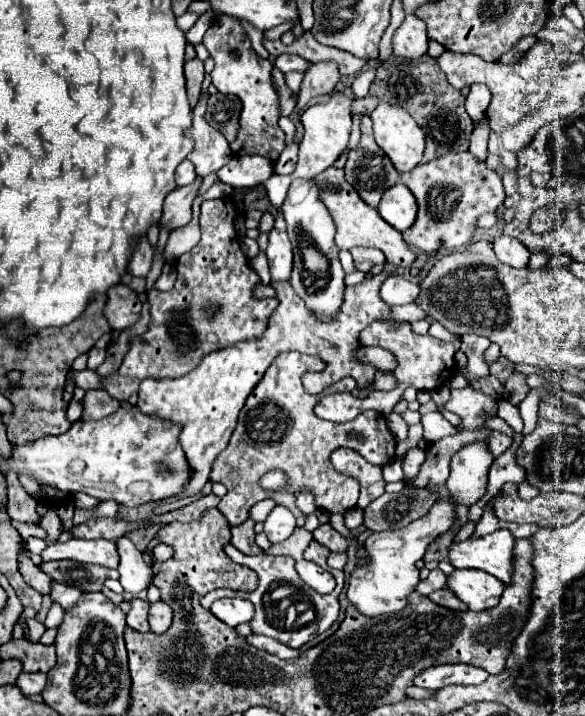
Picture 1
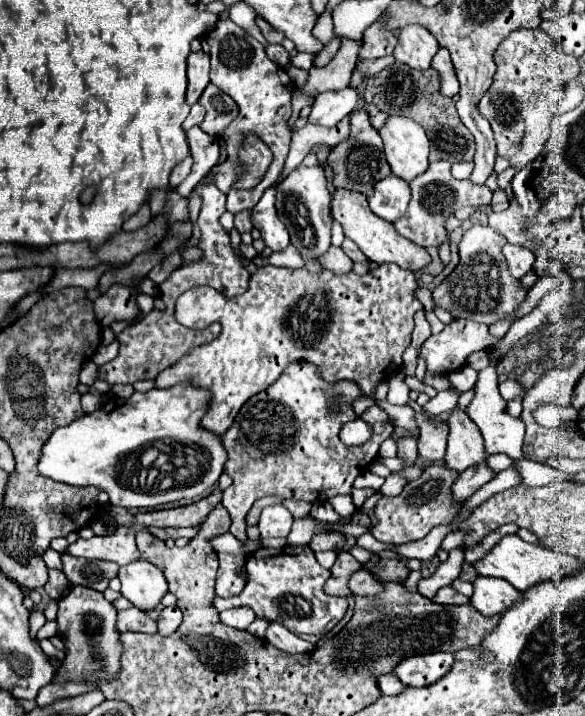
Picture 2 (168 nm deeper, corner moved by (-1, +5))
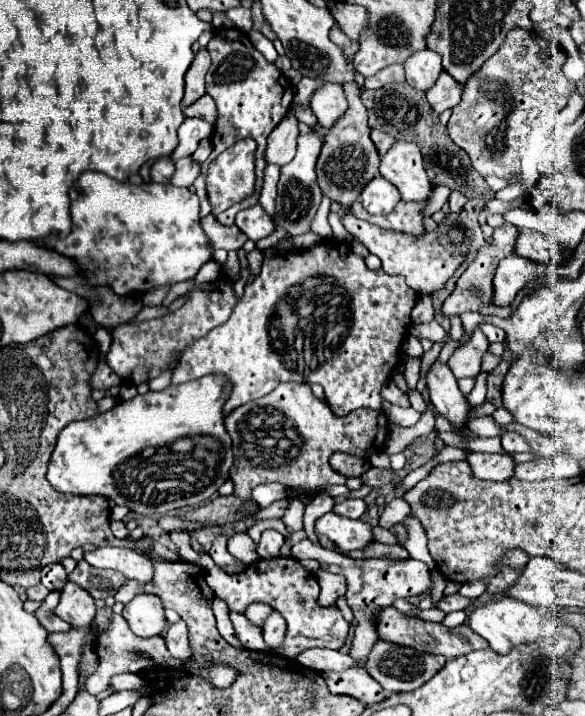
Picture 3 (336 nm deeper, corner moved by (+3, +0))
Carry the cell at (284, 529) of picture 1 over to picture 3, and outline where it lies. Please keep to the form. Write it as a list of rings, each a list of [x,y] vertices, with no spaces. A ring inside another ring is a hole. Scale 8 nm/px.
[[[265,530],[259,544],[257,544],[257,554],[261,558],[273,558],[273,556],[279,556],[279,548],[283,546],[285,542],[285,536],[277,530]]]

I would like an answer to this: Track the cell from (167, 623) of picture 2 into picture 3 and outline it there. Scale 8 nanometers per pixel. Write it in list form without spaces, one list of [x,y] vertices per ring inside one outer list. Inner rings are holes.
[[[183,620],[175,622],[169,626],[165,632],[167,648],[175,658],[189,658],[191,656],[191,646],[189,646],[189,636],[187,636],[187,626]]]

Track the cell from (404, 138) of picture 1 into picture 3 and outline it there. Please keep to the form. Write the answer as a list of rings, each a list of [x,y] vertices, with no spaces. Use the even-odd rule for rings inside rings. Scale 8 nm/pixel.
[[[397,140],[395,146],[381,158],[381,176],[395,184],[403,200],[425,202],[433,194],[433,186],[427,178],[423,156],[413,142]]]

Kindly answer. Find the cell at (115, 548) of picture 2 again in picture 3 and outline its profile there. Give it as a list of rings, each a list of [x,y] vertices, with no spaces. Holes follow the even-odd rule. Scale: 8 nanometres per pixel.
[[[97,548],[95,552],[87,552],[85,560],[95,568],[111,568],[125,574],[131,580],[147,582],[153,578],[153,562],[127,548]]]

